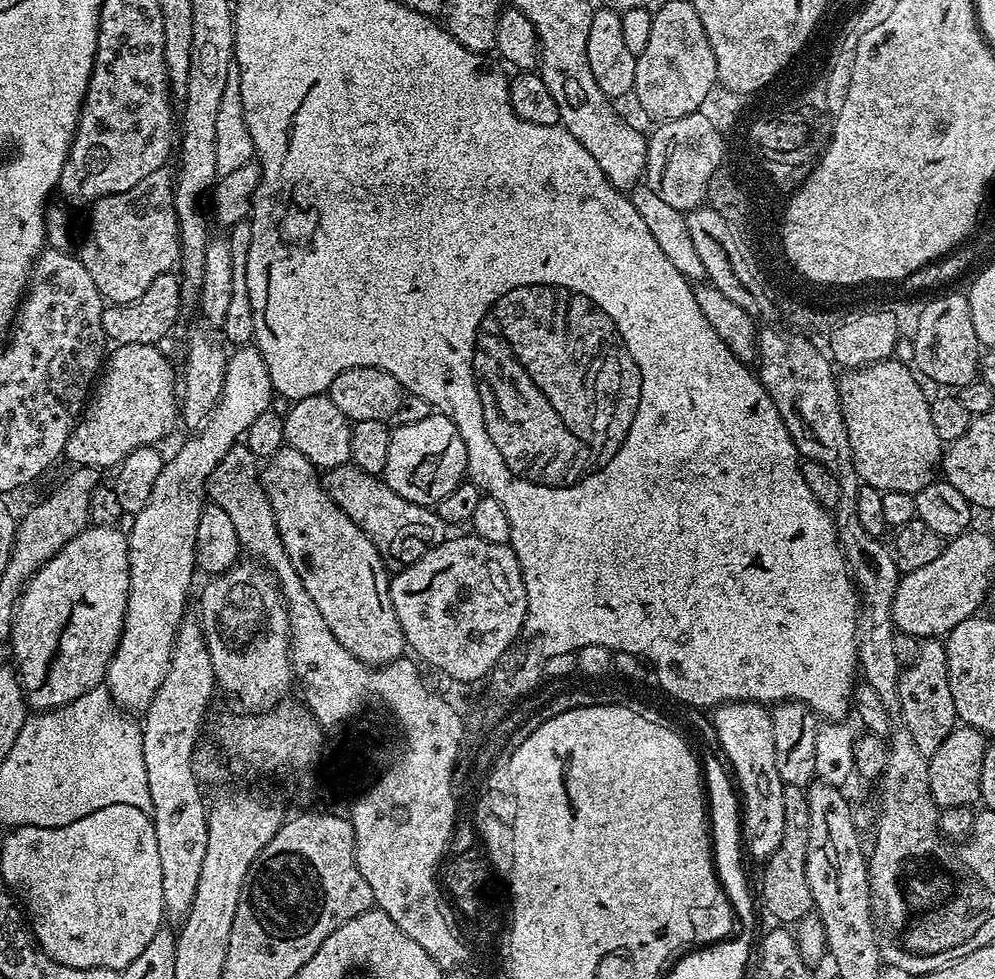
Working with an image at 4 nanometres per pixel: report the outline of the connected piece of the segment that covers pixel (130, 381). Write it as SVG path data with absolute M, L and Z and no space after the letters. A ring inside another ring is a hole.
M118 344L107 353L106 363L102 368L102 375L99 377L98 383L91 393L90 399L80 417L80 421L76 423L76 429L70 434L70 438L64 447L63 459L65 461L69 460L69 462L72 463L72 466L79 466L82 468L95 468L97 470L103 470L103 468L115 469L134 450L138 450L141 446L159 445L161 443L159 440L162 439L163 436L171 434L172 427L175 426L176 420L178 424L178 388L177 385L176 388L172 385L175 380L177 383L178 374L177 371L175 374L172 370L171 362L159 352L160 350L161 349L155 344Z

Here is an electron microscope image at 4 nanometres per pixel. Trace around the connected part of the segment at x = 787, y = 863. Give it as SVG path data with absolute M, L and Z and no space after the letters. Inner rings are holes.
M785 784L782 806L786 810L782 842L778 842L778 850L774 850L774 854L763 865L764 877L760 880L758 896L760 900L764 899L765 910L776 919L773 921L792 926L813 911L810 882L806 882L806 846L810 842L810 806L807 791Z

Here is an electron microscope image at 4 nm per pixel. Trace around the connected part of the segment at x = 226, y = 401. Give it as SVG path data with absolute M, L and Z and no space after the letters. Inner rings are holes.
M240 346L229 355L227 378L224 390L216 409L211 416L199 425L200 436L192 436L176 453L165 459L162 474L158 474L158 482L154 482L154 494L150 494L150 502L135 513L132 529L127 529L128 557L130 558L130 594L126 604L126 618L120 641L116 647L114 658L108 667L106 687L114 702L129 714L144 714L154 701L158 688L171 666L172 651L180 624L186 619L184 611L188 608L188 591L192 588L192 579L198 576L196 566L196 535L198 534L198 518L206 503L208 482L211 480L218 462L247 433L248 427L263 412L273 407L274 393L270 382L270 370L266 370L266 362L255 346Z

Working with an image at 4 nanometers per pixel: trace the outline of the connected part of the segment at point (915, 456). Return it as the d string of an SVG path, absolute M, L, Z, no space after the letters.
M896 359L845 371L838 380L840 405L861 481L880 493L902 490L915 494L937 479L942 468L942 441L930 418L930 396L920 389L917 373Z

